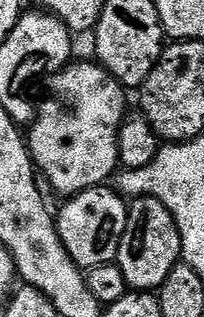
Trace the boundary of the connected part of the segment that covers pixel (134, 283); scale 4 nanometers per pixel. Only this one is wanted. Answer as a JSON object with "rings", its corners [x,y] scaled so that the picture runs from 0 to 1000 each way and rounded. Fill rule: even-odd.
{"rings":[[[667,621],[632,637],[637,675],[608,729],[608,754],[588,754],[588,792],[578,795],[574,836],[608,868],[623,902],[657,918],[770,918],[794,909],[804,880],[824,880],[824,855],[863,842],[892,823],[892,757],[882,729],[853,700],[853,681],[760,621]]]}

